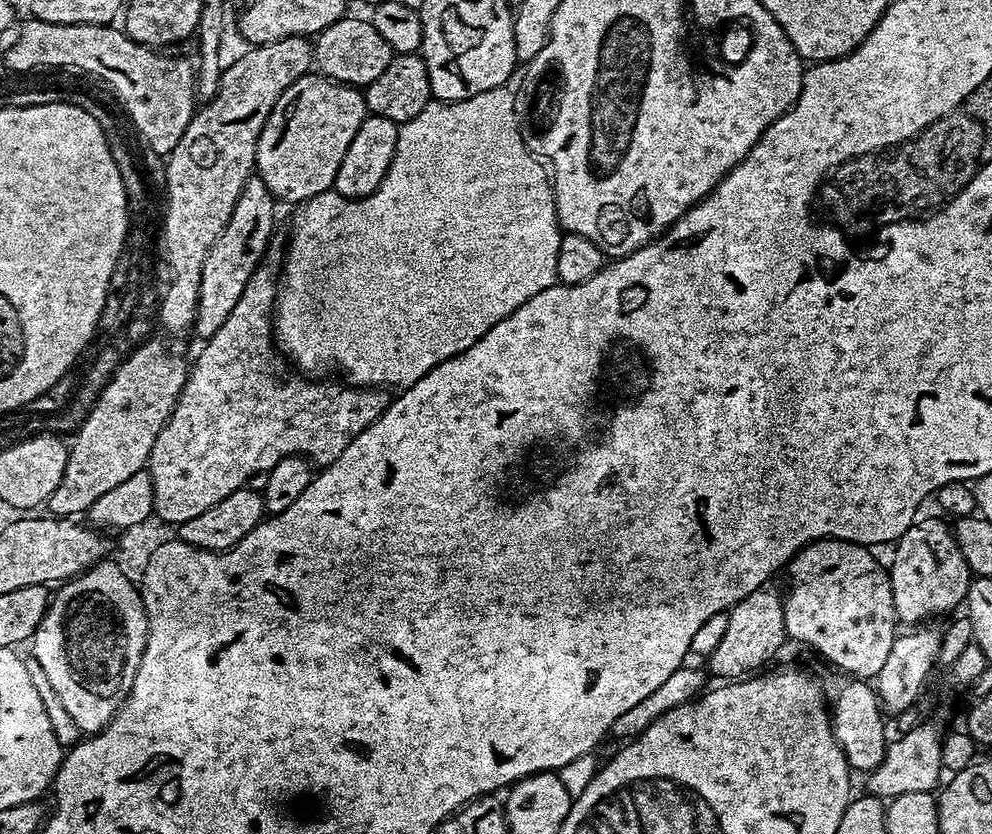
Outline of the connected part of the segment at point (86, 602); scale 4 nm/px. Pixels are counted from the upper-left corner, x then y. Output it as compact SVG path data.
M115 562L95 564L87 572L61 583L56 590L55 599L49 603L30 645L40 663L39 671L50 680L54 693L58 694L70 718L81 733L95 734L116 717L134 686L144 648L148 644L148 615L144 612L144 600L140 597L139 587L122 574Z

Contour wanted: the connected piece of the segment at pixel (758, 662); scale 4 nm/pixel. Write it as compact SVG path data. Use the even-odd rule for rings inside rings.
M765 586L746 594L742 602L738 602L728 612L726 635L718 642L717 649L706 657L707 671L721 676L721 681L735 682L745 674L755 673L763 669L768 659L788 640L788 631L784 621L784 596L773 586Z

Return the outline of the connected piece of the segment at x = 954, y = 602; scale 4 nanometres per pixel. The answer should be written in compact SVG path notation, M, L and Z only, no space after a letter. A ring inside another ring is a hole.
M917 519L902 534L900 539L895 541L894 549L896 553L892 556L888 577L892 583L892 593L894 594L894 610L897 621L904 626L916 626L927 621L927 616L944 616L947 612L952 612L956 607L963 605L968 598L968 588L973 582L973 574L968 568L966 558L962 558L962 550L956 545L956 537L953 529L943 524L945 521Z

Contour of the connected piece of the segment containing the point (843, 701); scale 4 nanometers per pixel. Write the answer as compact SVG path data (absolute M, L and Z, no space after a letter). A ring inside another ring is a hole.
M844 674L837 675L837 677L837 680L832 685L827 685L826 688L827 695L830 697L832 733L835 734L838 746L848 759L849 769L867 774L874 771L884 757L885 717L882 715L880 701L876 699L875 687L871 683L860 678L849 678Z

